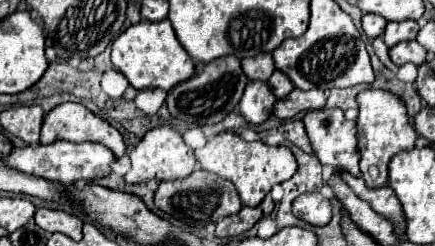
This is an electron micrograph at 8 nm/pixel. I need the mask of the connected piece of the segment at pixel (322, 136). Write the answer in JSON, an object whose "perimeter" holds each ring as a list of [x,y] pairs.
{"perimeter":[[[322,108],[322,110],[312,110],[304,116],[306,132],[312,144],[314,154],[320,158],[322,164],[328,164],[338,170],[346,170],[352,176],[360,176],[358,168],[358,148],[356,148],[356,124],[352,120],[346,120],[344,112],[340,108]]]}

